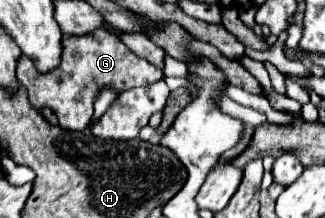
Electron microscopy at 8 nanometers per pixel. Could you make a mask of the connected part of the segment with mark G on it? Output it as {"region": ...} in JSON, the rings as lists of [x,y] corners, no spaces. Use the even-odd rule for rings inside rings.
{"region":[[[98,28],[96,32],[90,32],[90,36],[64,36],[62,64],[58,64],[54,72],[38,72],[32,60],[20,56],[16,78],[20,84],[28,86],[28,98],[36,110],[48,106],[56,112],[62,128],[84,130],[90,124],[92,104],[102,86],[114,86],[118,92],[124,92],[136,86],[158,82],[164,78],[164,74],[160,68],[128,50],[116,34],[108,32],[106,28]]]}

